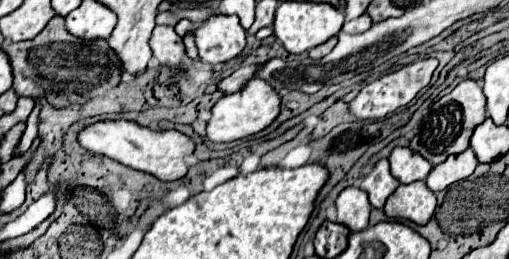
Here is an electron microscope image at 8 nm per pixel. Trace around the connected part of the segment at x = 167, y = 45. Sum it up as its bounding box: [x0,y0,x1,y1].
[150,24,186,68]

